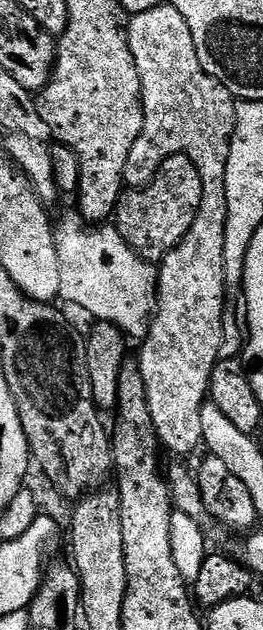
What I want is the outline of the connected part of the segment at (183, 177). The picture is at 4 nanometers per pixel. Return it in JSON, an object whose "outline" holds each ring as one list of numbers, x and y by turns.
{"outline":[[177,154,177,173,158,172,148,185,129,187,124,190,117,204,115,227,119,235,139,257,150,263,159,263,191,231,203,203,203,179,187,159,187,155]]}

